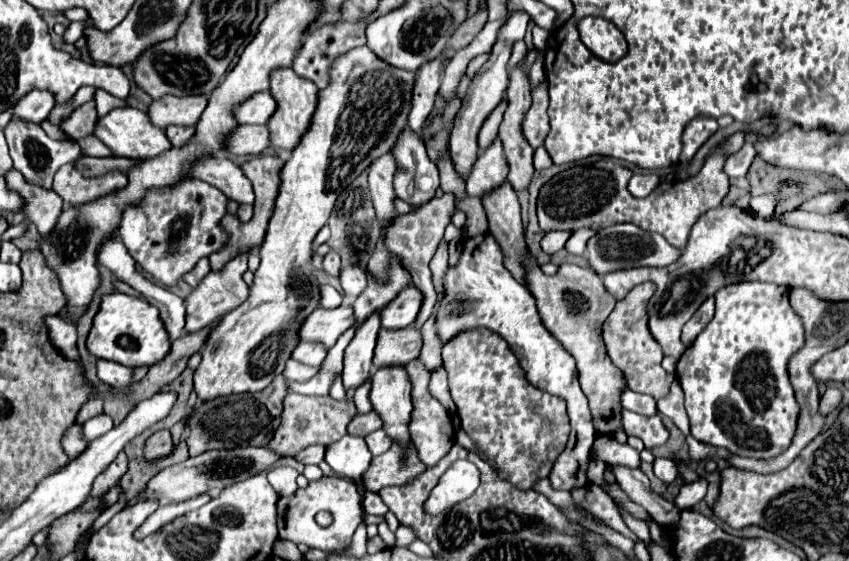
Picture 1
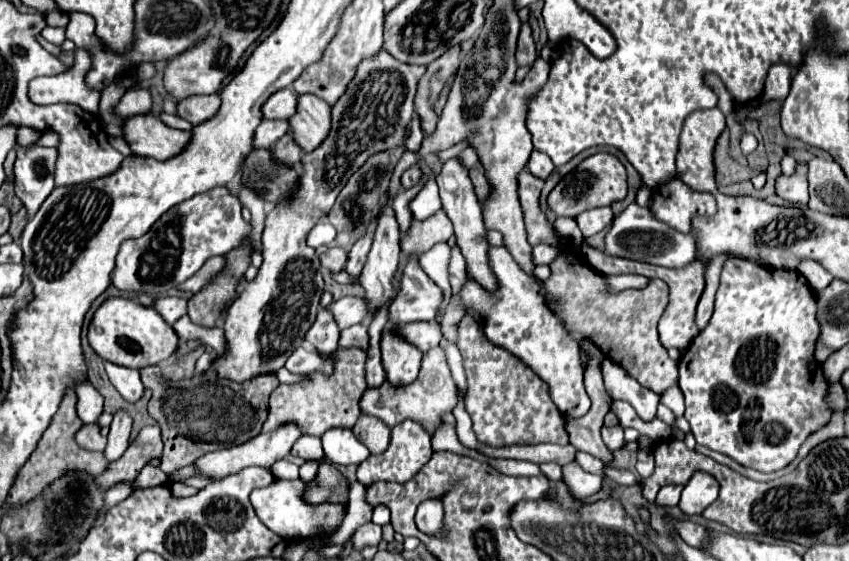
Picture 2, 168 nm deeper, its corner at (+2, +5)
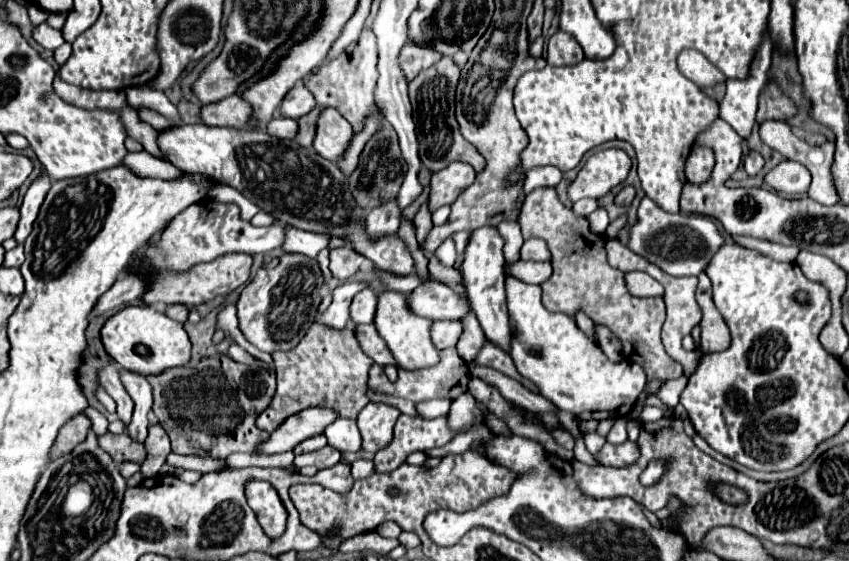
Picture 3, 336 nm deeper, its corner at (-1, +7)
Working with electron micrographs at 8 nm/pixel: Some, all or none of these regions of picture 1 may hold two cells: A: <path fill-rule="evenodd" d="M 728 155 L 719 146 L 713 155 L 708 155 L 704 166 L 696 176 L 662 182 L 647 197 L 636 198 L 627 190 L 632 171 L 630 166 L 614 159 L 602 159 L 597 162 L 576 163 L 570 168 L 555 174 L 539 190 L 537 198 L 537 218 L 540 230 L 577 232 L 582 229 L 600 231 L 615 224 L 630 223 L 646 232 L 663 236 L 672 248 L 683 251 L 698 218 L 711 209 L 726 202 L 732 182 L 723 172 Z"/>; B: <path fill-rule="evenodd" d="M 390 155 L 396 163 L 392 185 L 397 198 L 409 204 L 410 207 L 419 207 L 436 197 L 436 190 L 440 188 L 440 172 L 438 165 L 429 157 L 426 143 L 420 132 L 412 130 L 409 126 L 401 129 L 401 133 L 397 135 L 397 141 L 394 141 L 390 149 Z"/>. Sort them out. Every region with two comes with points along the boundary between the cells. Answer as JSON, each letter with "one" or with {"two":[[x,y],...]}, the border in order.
{"A":"one","B":"one"}

